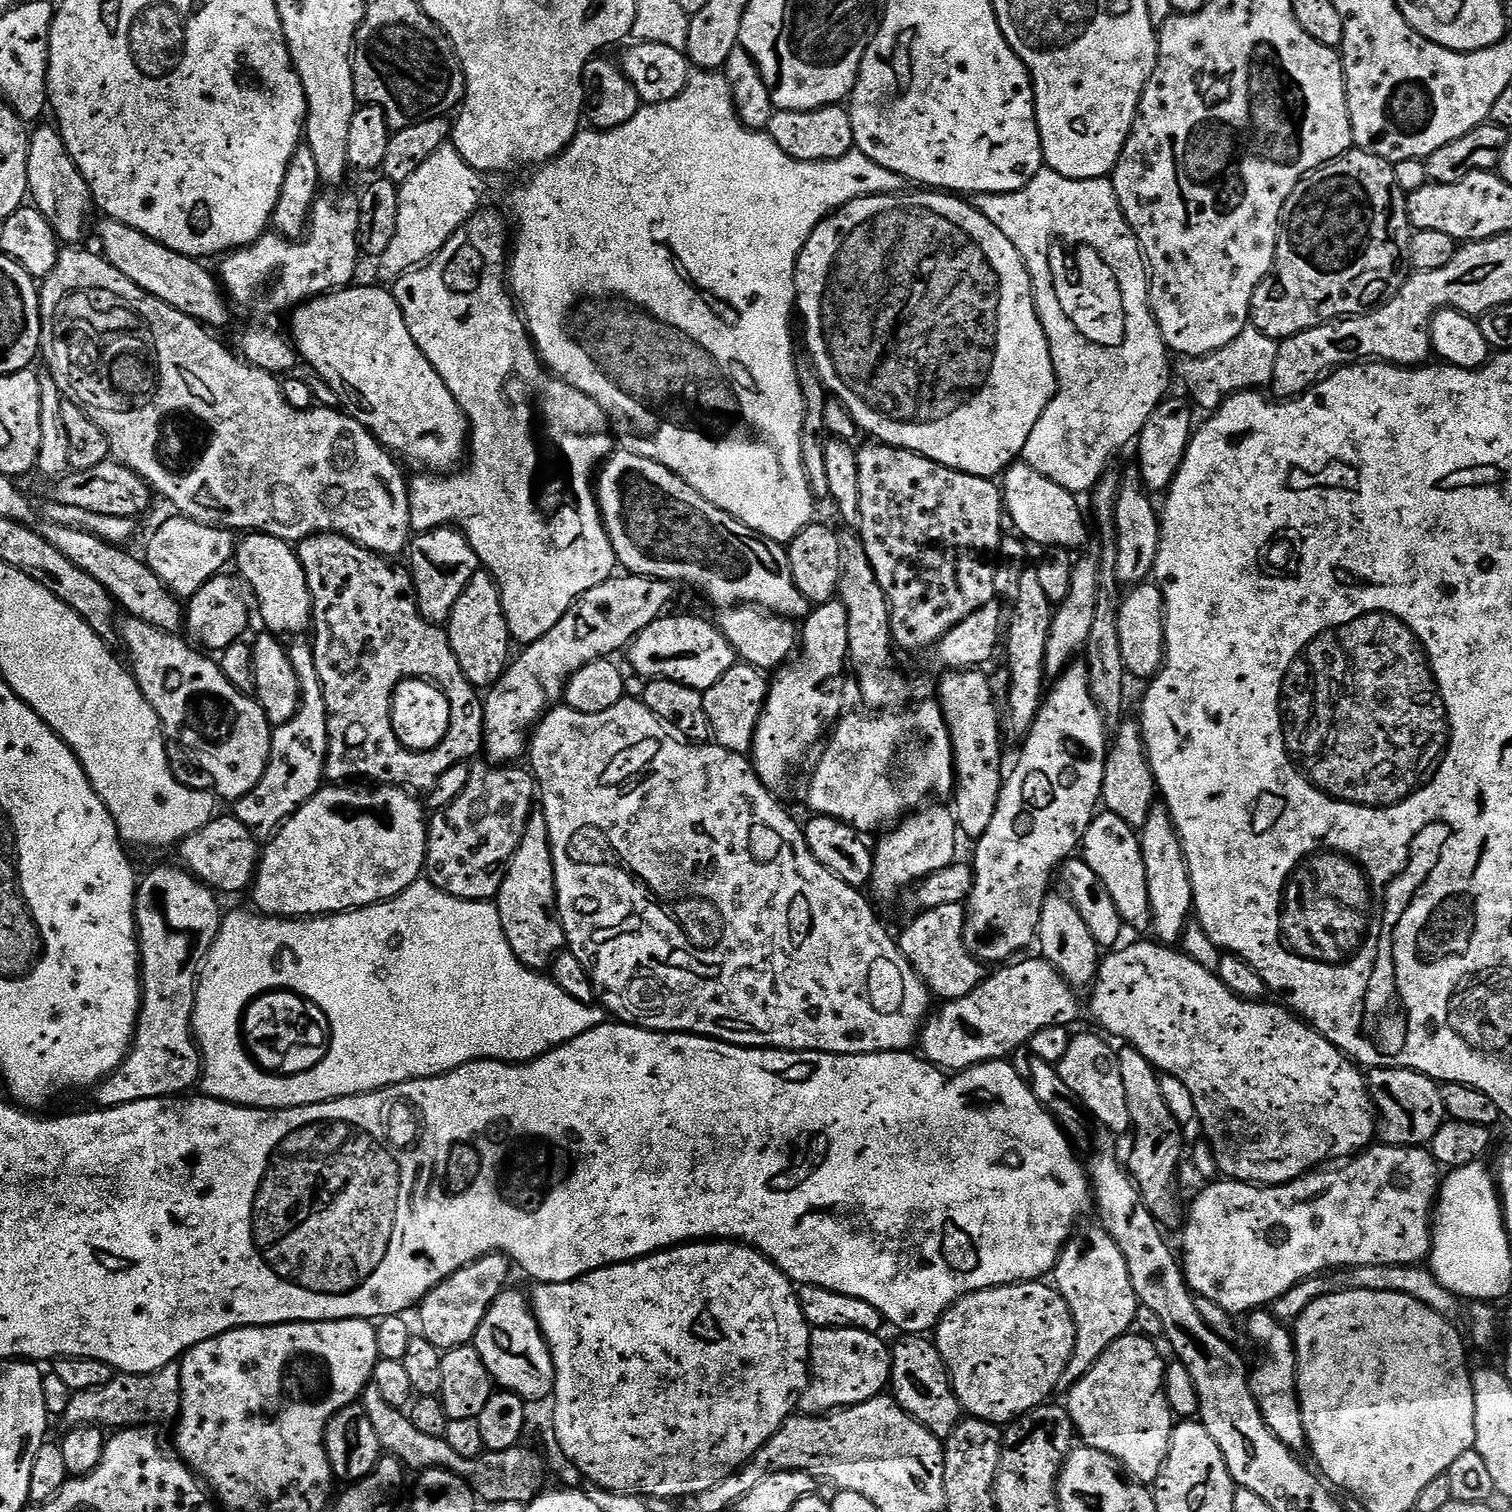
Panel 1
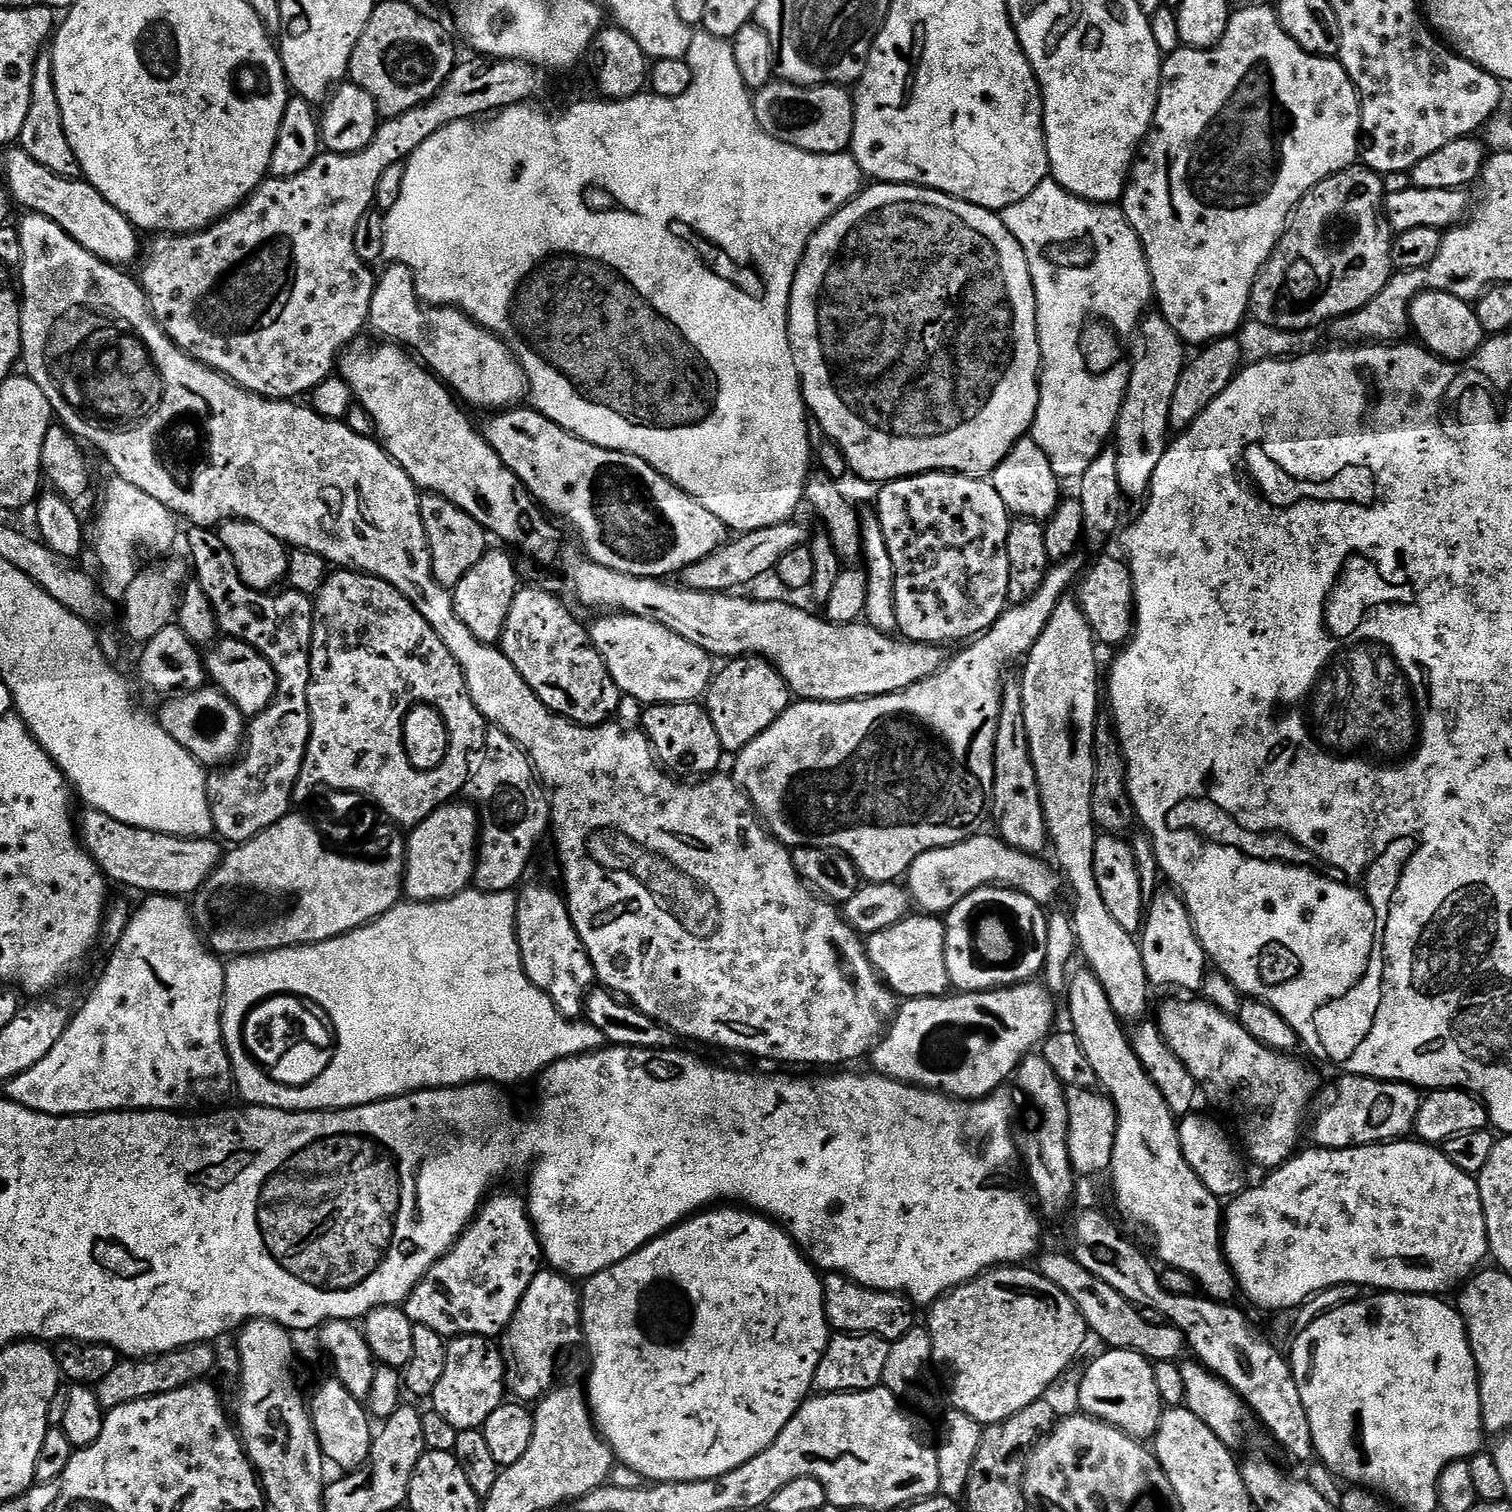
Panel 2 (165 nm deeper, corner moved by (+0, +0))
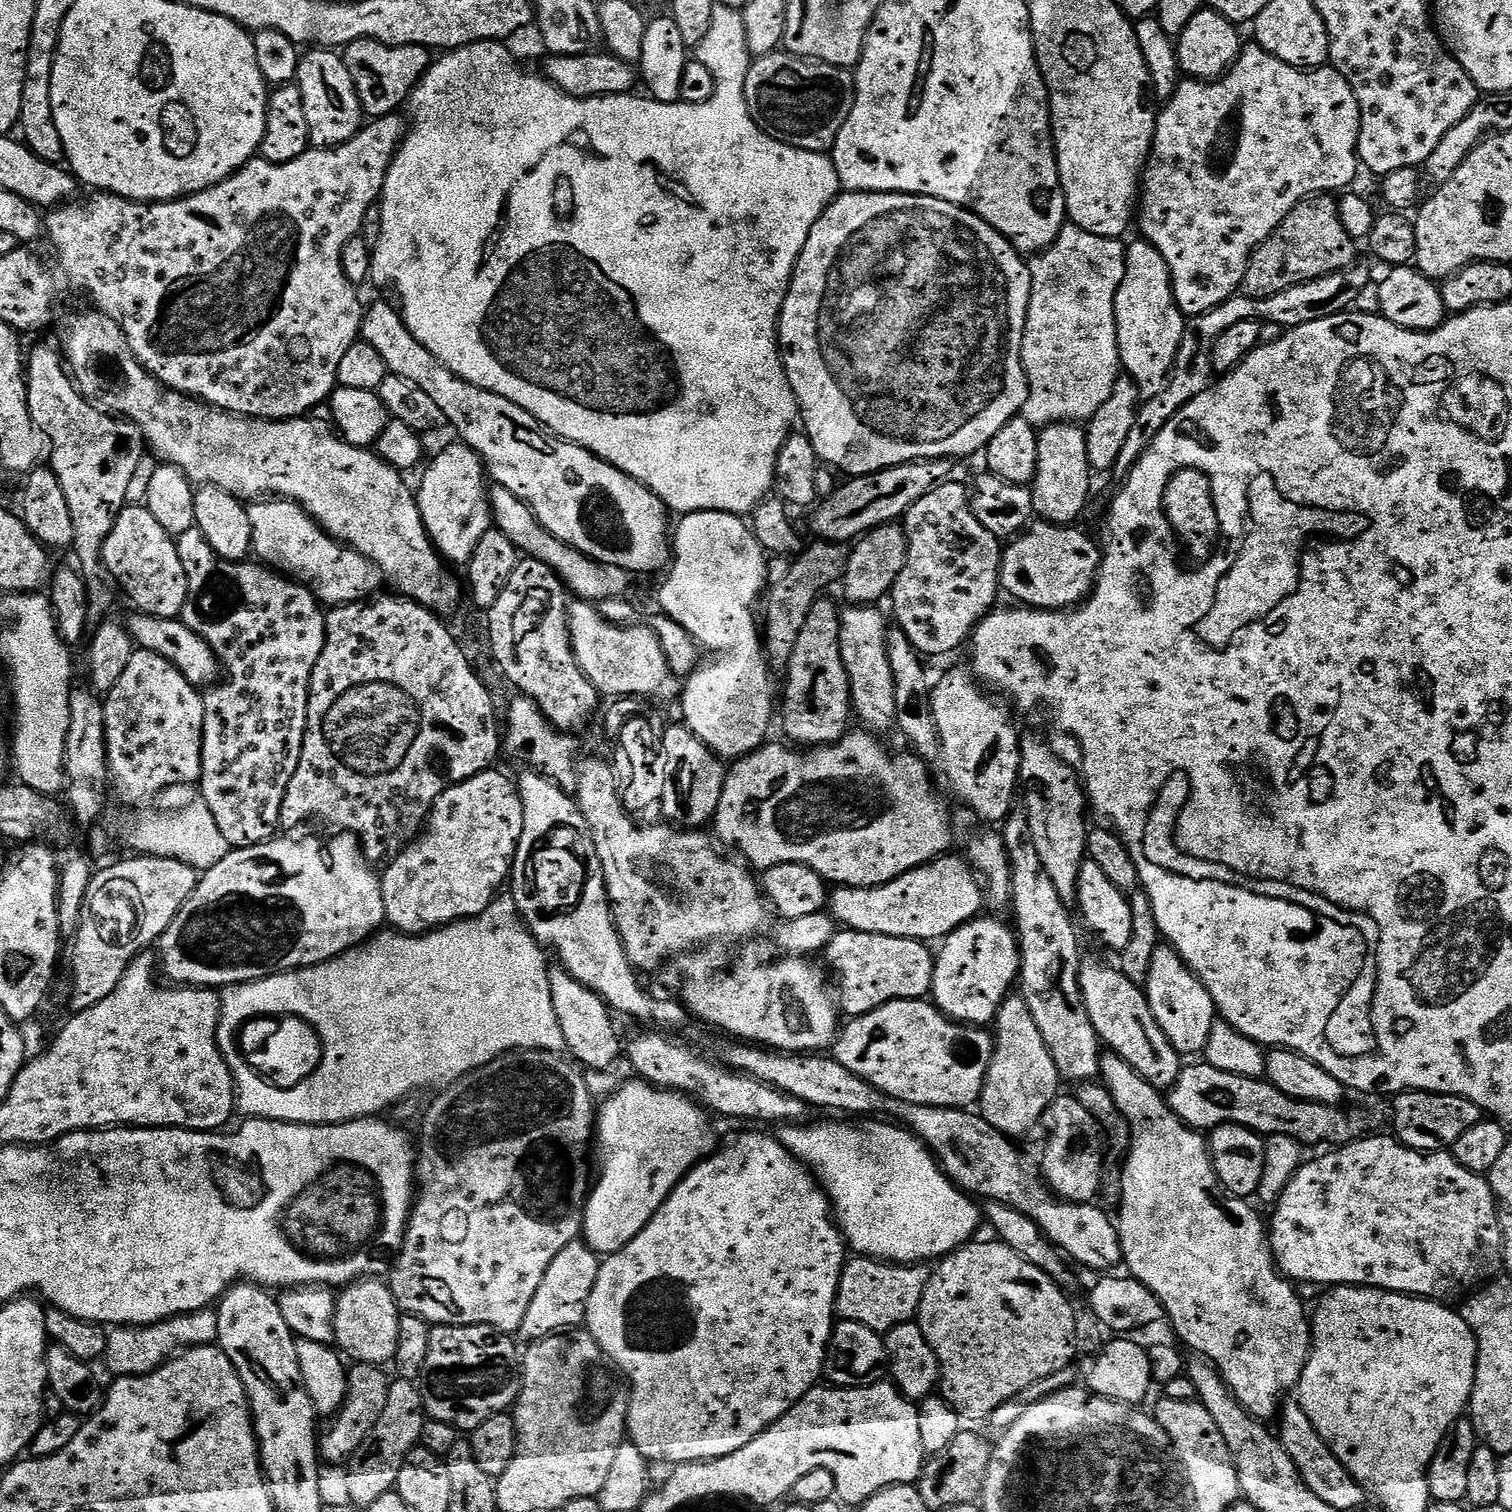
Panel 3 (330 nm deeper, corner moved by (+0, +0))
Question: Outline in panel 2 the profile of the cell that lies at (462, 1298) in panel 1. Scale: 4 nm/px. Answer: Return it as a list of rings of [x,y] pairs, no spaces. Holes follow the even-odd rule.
[[[492,1196],[481,1203],[473,1221],[465,1228],[459,1240],[452,1245],[437,1264],[420,1279],[418,1286],[408,1295],[402,1307],[404,1313],[412,1319],[413,1324],[430,1326],[430,1330],[438,1330],[445,1338],[457,1336],[503,1337],[508,1331],[508,1323],[514,1318],[530,1282],[542,1268],[540,1240],[532,1227],[532,1219],[528,1216],[528,1205],[525,1197]]]

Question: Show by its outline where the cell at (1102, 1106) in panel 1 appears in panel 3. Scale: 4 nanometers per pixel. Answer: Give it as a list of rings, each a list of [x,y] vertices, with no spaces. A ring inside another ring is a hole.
[[[1057,1095],[1050,1109],[1052,1133],[1044,1148],[1042,1176],[1059,1199],[1086,1204],[1095,1201],[1102,1188],[1106,1175],[1106,1140],[1096,1119],[1077,1102],[1075,1095],[1064,1095]]]

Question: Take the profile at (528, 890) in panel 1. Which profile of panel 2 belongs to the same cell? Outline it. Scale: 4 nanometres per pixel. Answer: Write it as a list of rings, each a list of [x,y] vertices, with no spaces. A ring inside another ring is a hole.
[[[527,884],[519,889],[516,897],[516,937],[522,954],[524,973],[530,978],[530,982],[534,982],[534,986],[538,986],[538,990],[548,995],[550,1002],[554,1002],[554,1006],[563,1016],[583,1017],[584,1000],[597,983],[596,971],[586,954],[586,946],[582,946],[582,938],[578,938],[578,930],[568,913],[567,899],[557,889],[556,893],[548,884]]]

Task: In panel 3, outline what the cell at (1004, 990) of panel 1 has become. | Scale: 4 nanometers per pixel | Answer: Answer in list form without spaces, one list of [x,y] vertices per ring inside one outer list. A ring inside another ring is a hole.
[[[927,999],[892,1000],[870,1014],[849,1019],[839,1029],[834,1041],[834,1055],[842,1066],[846,1066],[846,1070],[858,1074],[878,1090],[902,1102],[967,1109],[979,1101],[992,1061],[993,1047],[994,1036],[987,1027],[950,1020]]]

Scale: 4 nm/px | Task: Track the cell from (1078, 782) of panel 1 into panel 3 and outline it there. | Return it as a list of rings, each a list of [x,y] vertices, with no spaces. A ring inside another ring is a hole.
[[[981,914],[960,928],[956,928],[949,936],[945,936],[939,948],[934,956],[936,965],[930,993],[931,1003],[935,1004],[950,1020],[977,1026],[991,1025],[996,1019],[996,1013],[1000,1011],[1013,991],[1020,975],[1020,942],[1013,925],[1003,924],[992,916]]]

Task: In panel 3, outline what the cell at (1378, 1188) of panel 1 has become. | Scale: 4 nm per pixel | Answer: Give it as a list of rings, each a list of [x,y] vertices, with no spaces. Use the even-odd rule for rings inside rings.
[[[1365,1135],[1353,1144],[1325,1151],[1328,1152],[1325,1156],[1310,1161],[1291,1175],[1287,1187],[1279,1195],[1280,1205],[1273,1210],[1272,1224],[1270,1220],[1270,1227],[1267,1229],[1268,1243],[1272,1246],[1272,1257],[1276,1259],[1276,1267],[1289,1280],[1299,1282],[1301,1285],[1304,1283],[1381,1288],[1384,1292],[1401,1292],[1403,1296],[1419,1296],[1437,1302],[1453,1302],[1452,1300],[1456,1299],[1459,1301],[1473,1290],[1495,1281],[1504,1268],[1504,1231],[1500,1225],[1498,1201],[1487,1179],[1479,1172],[1466,1170],[1466,1166],[1459,1164],[1451,1151],[1415,1152],[1413,1148],[1407,1148],[1391,1135],[1390,1137],[1372,1135]]]

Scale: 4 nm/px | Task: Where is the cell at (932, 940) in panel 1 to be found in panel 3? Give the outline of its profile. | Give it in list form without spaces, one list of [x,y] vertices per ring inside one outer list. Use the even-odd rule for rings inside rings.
[[[851,930],[837,931],[828,947],[824,949],[823,959],[828,959],[827,967],[832,967],[831,975],[840,979],[838,984],[838,1004],[843,1015],[848,1018],[865,1016],[892,1000],[923,1000],[931,993],[934,978],[934,952],[925,941],[910,938],[894,938],[886,934],[870,934]]]

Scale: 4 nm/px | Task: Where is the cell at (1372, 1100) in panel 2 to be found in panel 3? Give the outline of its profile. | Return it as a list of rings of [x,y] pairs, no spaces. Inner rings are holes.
[[[1207,1062],[1199,1063],[1189,1068],[1188,1065],[1181,1067],[1178,1082],[1166,1096],[1172,1112],[1193,1130],[1211,1130],[1223,1124],[1242,1124],[1268,1138],[1289,1136],[1304,1144],[1343,1146],[1353,1144],[1371,1129],[1368,1127],[1372,1124],[1372,1116],[1368,1112],[1343,1112],[1343,1107],[1334,1104],[1299,1100],[1287,1096],[1268,1083],[1267,1079],[1230,1074]]]

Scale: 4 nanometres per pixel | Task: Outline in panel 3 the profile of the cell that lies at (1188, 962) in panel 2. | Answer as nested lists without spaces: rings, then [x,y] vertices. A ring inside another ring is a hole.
[[[1162,942],[1158,950],[1154,952],[1154,962],[1150,966],[1150,974],[1146,981],[1146,995],[1150,1002],[1150,1010],[1154,1010],[1154,1018],[1158,1018],[1158,1026],[1162,1026],[1162,1034],[1170,1038],[1170,1042],[1180,1053],[1181,1057],[1192,1058],[1195,1054],[1203,1053],[1206,1042],[1210,1038],[1210,1032],[1214,1022],[1218,1019],[1216,1003],[1212,995],[1206,990],[1206,986],[1196,977],[1194,972],[1188,969],[1188,964],[1176,952],[1176,949],[1167,942]]]

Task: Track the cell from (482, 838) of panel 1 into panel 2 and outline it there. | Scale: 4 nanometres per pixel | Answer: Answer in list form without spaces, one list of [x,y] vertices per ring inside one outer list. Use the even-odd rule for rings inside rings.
[[[489,727],[482,759],[481,764],[479,761],[475,765],[463,790],[467,803],[476,809],[480,818],[480,838],[472,884],[477,892],[510,892],[525,879],[524,871],[544,832],[546,836],[549,831],[552,805],[528,753],[500,728]]]

